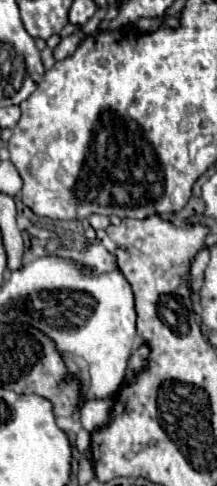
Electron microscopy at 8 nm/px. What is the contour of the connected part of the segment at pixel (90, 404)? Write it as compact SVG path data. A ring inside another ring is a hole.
M88 400L88 402L84 402L80 408L82 426L88 432L104 426L108 422L110 408L112 408L112 400Z

